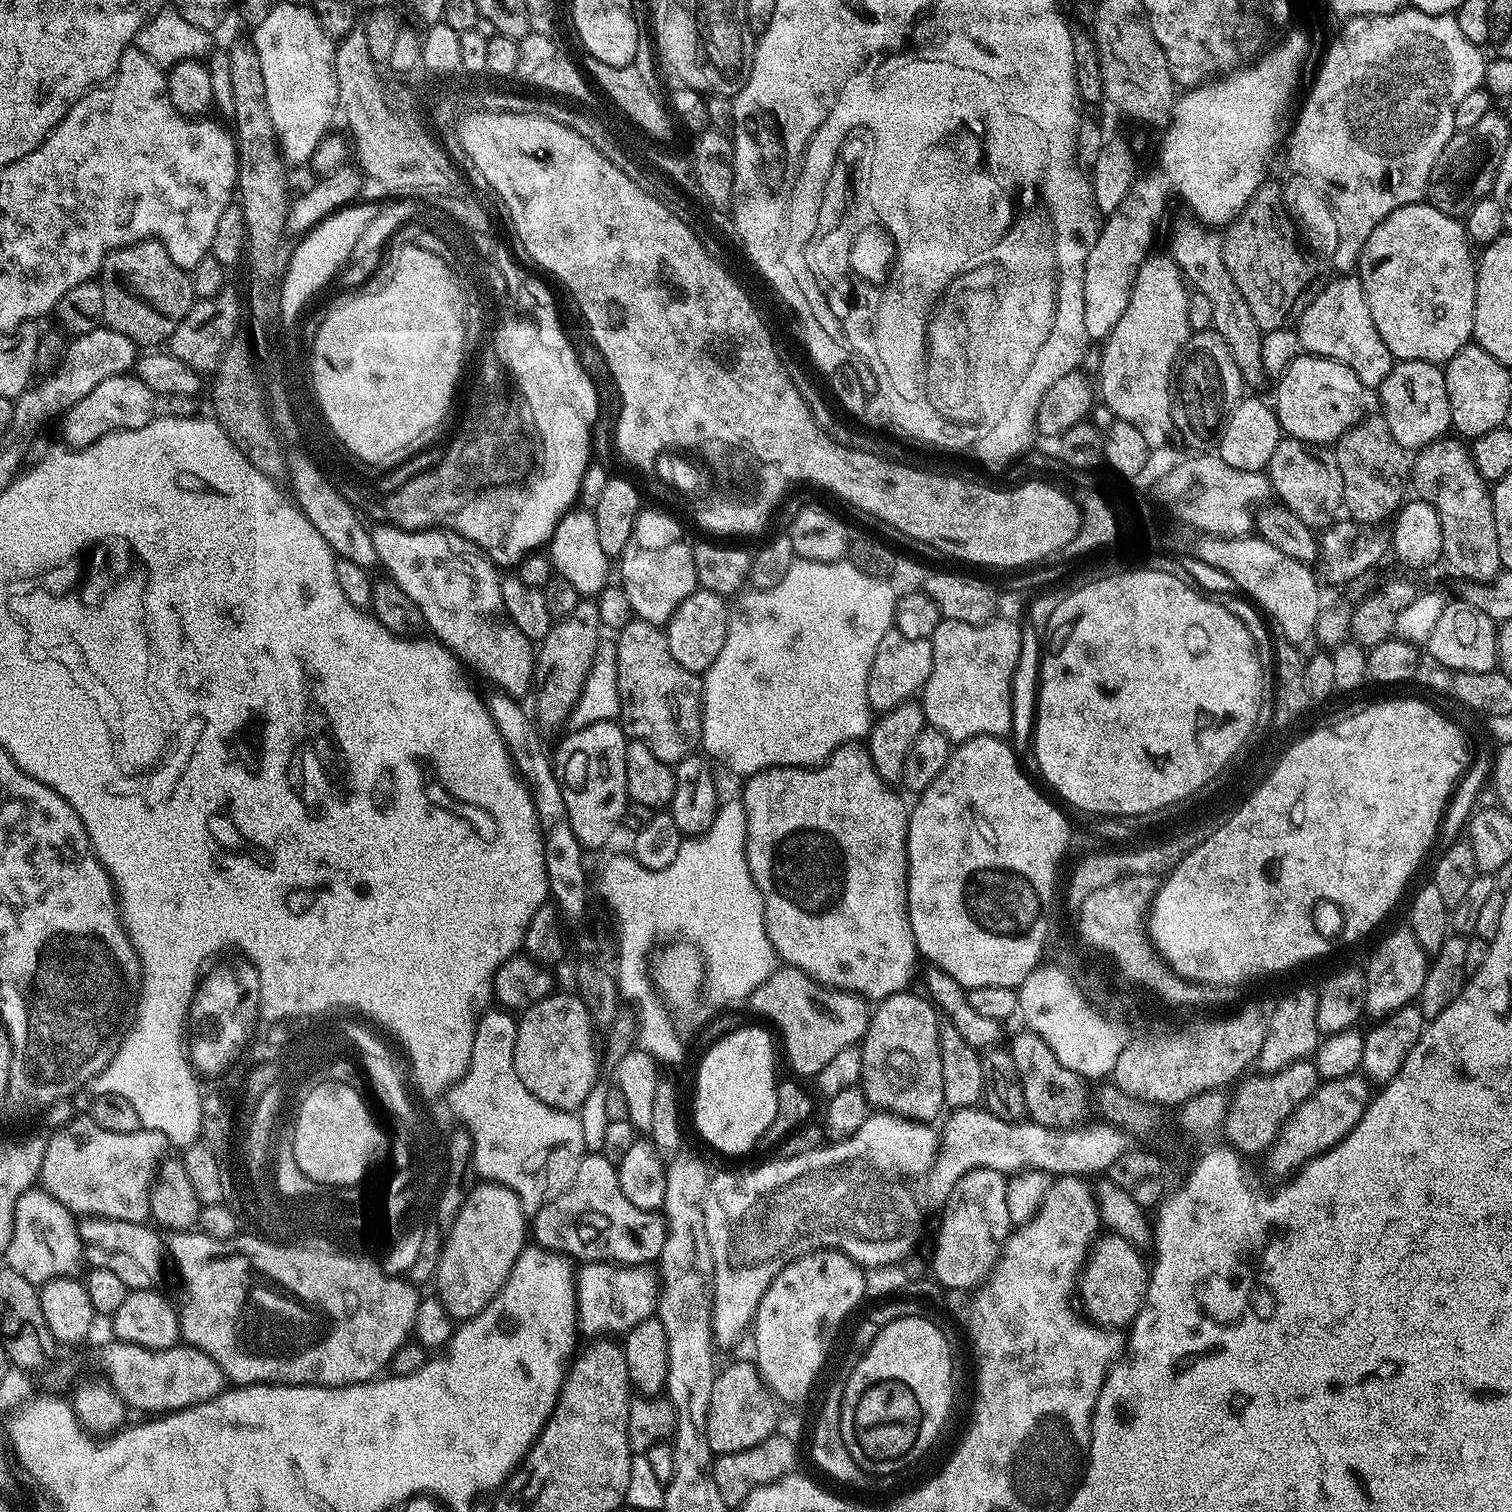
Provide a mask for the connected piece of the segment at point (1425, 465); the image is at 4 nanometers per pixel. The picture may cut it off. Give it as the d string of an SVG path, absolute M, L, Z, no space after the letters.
M1441 438L1435 440L1432 444L1427 444L1425 448L1419 449L1415 453L1414 459L1410 464L1410 488L1412 488L1419 499L1424 500L1438 514L1442 522L1442 557L1443 563L1449 564L1454 571L1460 572L1464 568L1464 552L1473 552L1480 556L1483 552L1489 552L1492 558L1499 557L1498 550L1498 530L1494 526L1494 510L1492 509L1492 488L1489 481L1478 474L1478 466L1474 466L1472 453L1467 447L1459 444L1461 441L1448 440Z

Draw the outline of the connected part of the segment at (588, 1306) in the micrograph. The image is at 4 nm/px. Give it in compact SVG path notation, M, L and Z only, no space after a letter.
M588 1262L579 1269L575 1277L576 1306L578 1309L578 1328L581 1333L589 1332L589 1337L596 1338L601 1334L626 1334L638 1322L653 1319L658 1308L658 1276L651 1267L638 1264L617 1266L611 1262Z

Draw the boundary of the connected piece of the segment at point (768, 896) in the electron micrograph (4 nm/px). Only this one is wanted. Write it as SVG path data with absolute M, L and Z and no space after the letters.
M860 742L843 744L827 762L810 768L763 768L762 771L747 777L745 784L748 785L744 788L744 796L742 795L742 803L746 810L746 846L744 847L744 853L746 854L746 862L748 863L750 874L762 894L766 934L768 935L768 941L772 944L772 949L776 951L777 957L787 967L802 970L807 976L811 976L812 979L818 981L819 984L827 984L830 988L839 988L842 992L854 992L857 996L863 996L869 1002L879 1002L888 996L893 996L896 992L905 991L911 985L908 983L912 980L912 971L916 968L916 960L918 961L914 934L910 926L910 918L908 917L908 817L910 815L910 808L907 803L904 805L900 801L900 796L896 793L897 789L880 777L878 770L874 770L874 762L870 758L867 747Z

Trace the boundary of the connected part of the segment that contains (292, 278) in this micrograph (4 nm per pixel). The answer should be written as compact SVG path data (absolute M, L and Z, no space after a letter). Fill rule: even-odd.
M349 205L327 216L301 237L299 241L301 243L297 247L296 245L293 247L287 259L292 270L284 286L284 318L286 320L294 316L300 302L309 297L315 286L324 290L346 263L354 244L371 219L369 210L358 205Z

